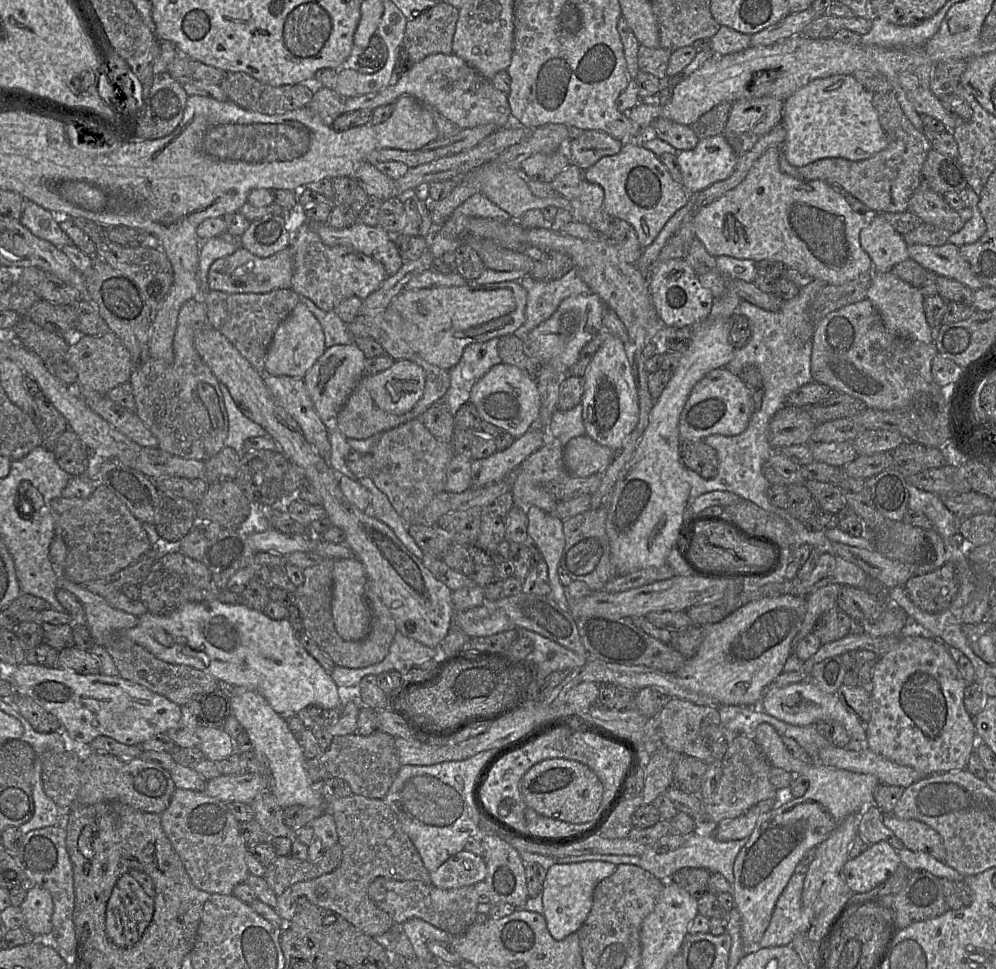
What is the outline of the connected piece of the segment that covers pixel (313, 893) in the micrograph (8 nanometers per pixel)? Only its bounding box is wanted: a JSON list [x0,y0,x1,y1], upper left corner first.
[274,793,432,937]

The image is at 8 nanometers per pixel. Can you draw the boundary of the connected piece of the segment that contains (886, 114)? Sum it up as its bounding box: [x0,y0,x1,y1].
[798,70,932,213]

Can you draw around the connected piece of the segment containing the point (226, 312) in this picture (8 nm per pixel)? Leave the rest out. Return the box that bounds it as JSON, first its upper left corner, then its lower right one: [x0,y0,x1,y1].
[204,288,299,375]

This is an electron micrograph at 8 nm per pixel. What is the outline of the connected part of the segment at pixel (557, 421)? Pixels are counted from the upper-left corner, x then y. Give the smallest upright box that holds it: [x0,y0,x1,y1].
[544,403,586,447]

